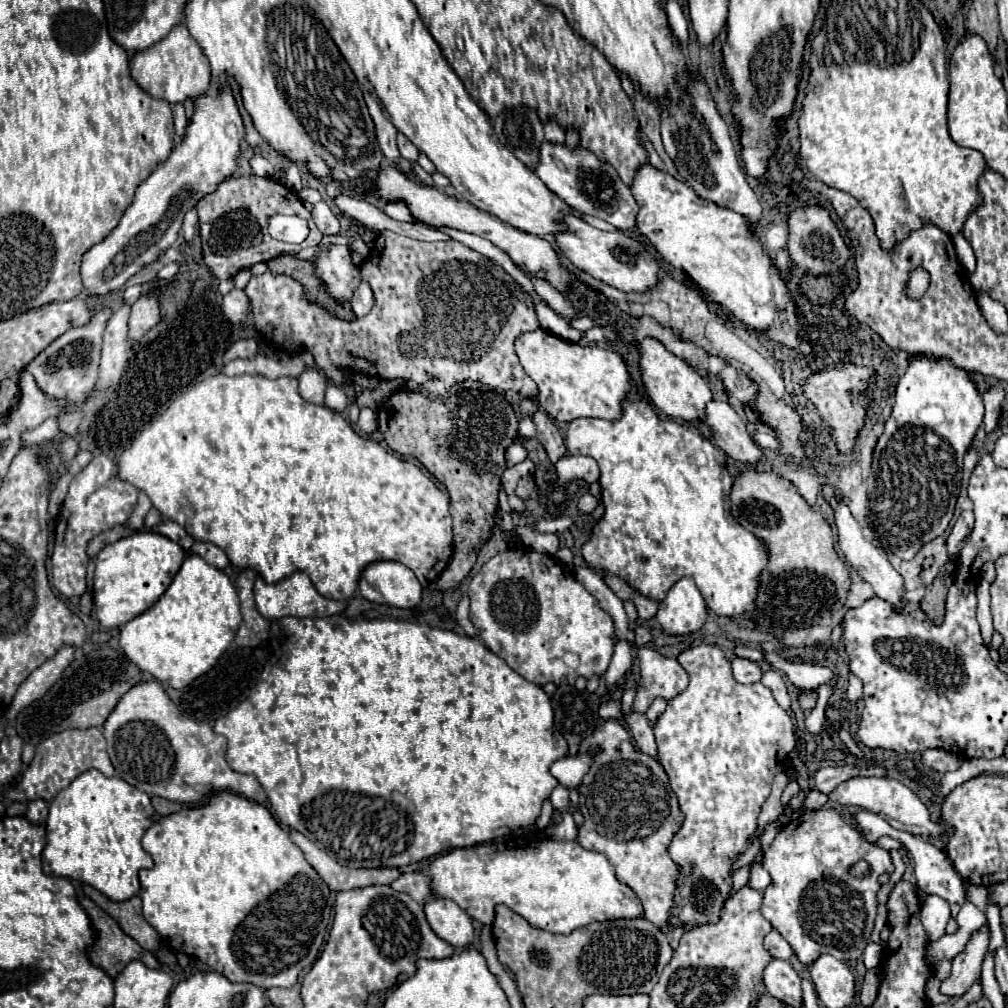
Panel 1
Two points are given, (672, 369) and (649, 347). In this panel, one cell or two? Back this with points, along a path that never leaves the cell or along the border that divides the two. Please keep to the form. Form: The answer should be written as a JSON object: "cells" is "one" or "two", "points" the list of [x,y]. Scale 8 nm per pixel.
{"cells":"one","points":[[663,356]]}

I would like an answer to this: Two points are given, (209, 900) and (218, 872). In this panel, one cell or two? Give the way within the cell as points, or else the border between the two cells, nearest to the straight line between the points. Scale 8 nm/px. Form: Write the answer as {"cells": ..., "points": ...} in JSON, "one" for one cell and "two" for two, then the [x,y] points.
{"cells":"one","points":[[217,904]]}

